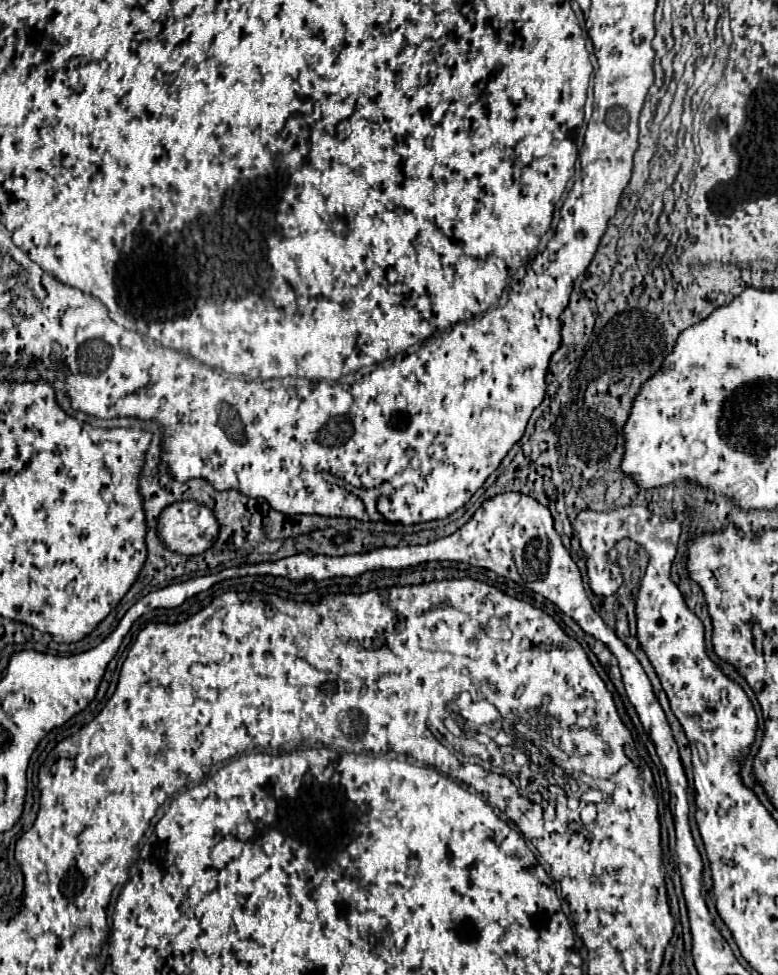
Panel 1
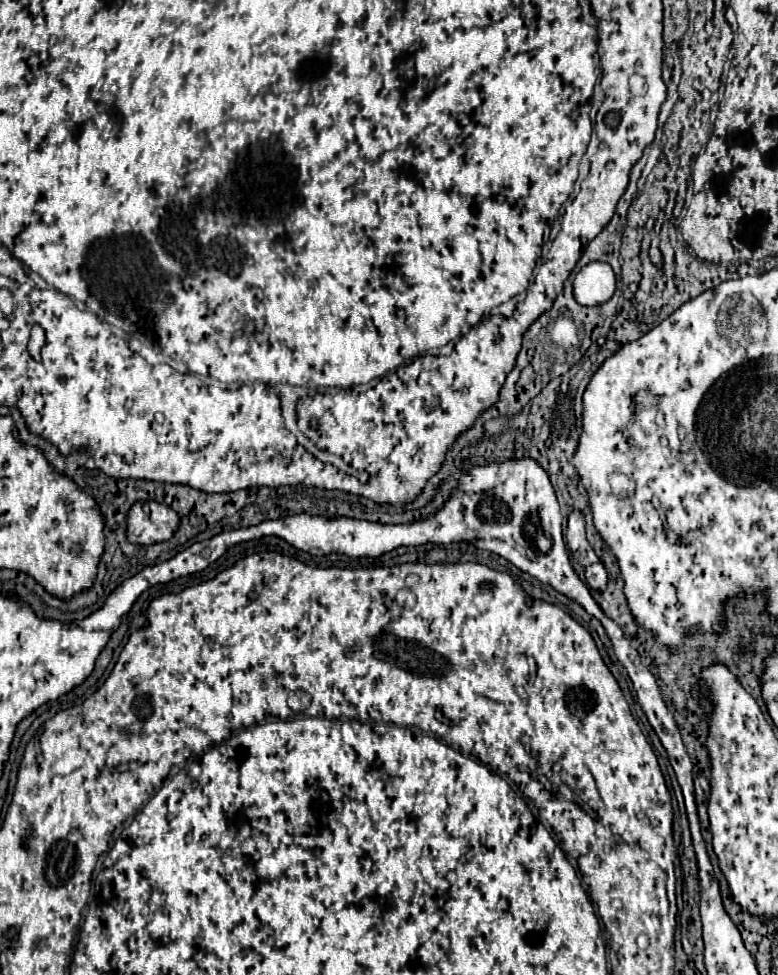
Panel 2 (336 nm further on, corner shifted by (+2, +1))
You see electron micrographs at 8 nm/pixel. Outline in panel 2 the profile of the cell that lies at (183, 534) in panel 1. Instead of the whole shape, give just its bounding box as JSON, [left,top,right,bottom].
[127,500,177,544]

